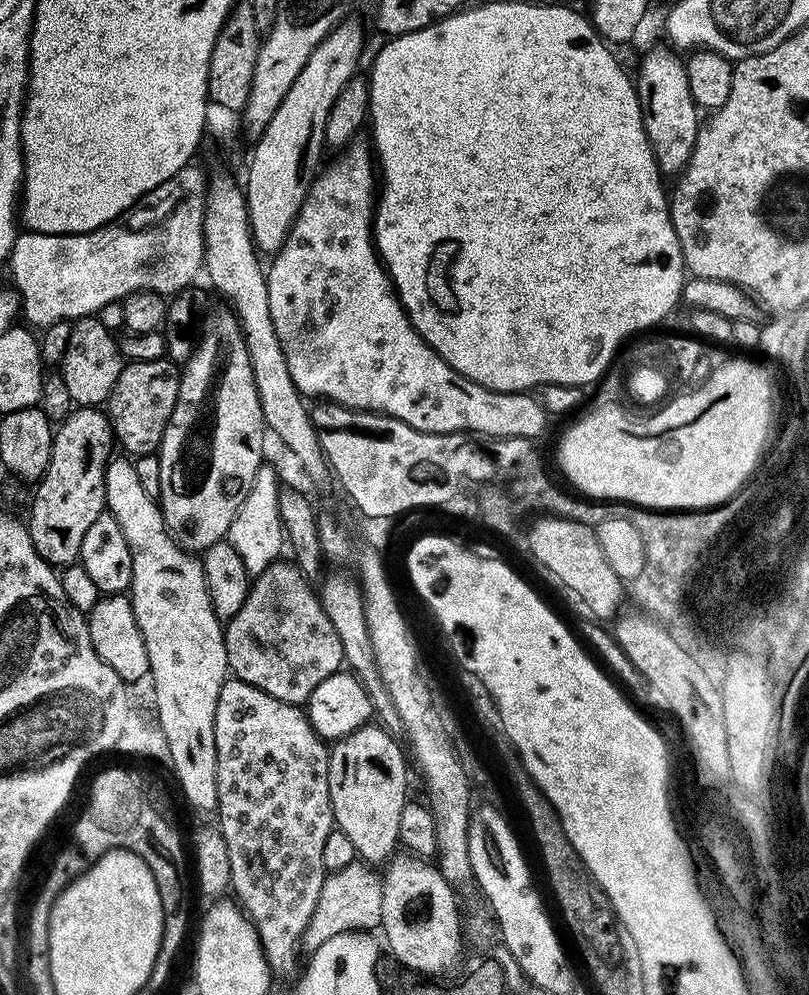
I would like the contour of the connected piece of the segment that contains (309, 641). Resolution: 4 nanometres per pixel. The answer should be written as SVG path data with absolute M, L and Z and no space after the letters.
M277 558L251 581L242 610L223 625L229 673L235 679L250 682L250 686L258 686L258 690L266 690L278 702L297 706L307 705L314 689L346 664L342 638L321 606L317 589L308 584L311 584L309 577L291 559Z

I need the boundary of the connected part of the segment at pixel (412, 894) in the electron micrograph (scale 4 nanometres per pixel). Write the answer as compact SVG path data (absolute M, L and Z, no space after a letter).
M401 854L393 855L392 859L387 861L386 867L382 872L382 881L383 888L382 892L382 916L379 927L384 930L384 940L383 943L386 945L388 943L388 948L392 951L392 956L397 960L398 963L402 964L405 969L419 972L428 978L436 978L440 975L439 972L448 972L452 967L455 966L456 963L460 960L460 932L462 936L462 908L460 912L460 908L456 905L456 899L458 899L457 893L451 886L448 885L448 880L446 878L442 878L442 874L440 873L439 867L435 863L429 862L427 859L421 858L417 855L413 854L403 854L404 856L400 856Z

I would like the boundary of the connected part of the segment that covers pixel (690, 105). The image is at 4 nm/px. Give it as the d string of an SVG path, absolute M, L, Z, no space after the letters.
M671 47L652 48L640 60L640 69L634 72L636 97L640 100L640 110L644 118L644 129L648 145L656 159L656 165L665 177L675 177L683 172L694 150L696 135L702 120L694 98L690 94L688 70L683 59L679 60Z

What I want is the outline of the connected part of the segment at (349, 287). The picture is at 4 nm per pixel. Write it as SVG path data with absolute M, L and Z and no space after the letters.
M360 142L345 147L344 152L328 169L317 175L312 182L312 189L292 223L292 229L284 240L280 251L271 257L272 265L267 265L268 301L270 302L270 318L274 322L274 330L278 334L278 342L282 346L282 354L286 358L286 366L290 370L290 378L294 378L294 386L305 397L320 396L321 401L342 404L346 408L361 408L363 412L383 412L386 416L393 416L406 426L414 426L414 430L422 430L430 434L450 434L451 432L466 432L475 434L480 438L491 438L493 441L500 439L526 439L535 441L548 428L550 416L545 412L540 400L531 391L526 392L495 392L493 388L482 386L470 378L466 378L458 370L454 370L420 337L412 324L408 311L400 303L395 288L392 287L392 277L388 275L374 243L374 189L378 184L378 176L374 171L374 160Z

